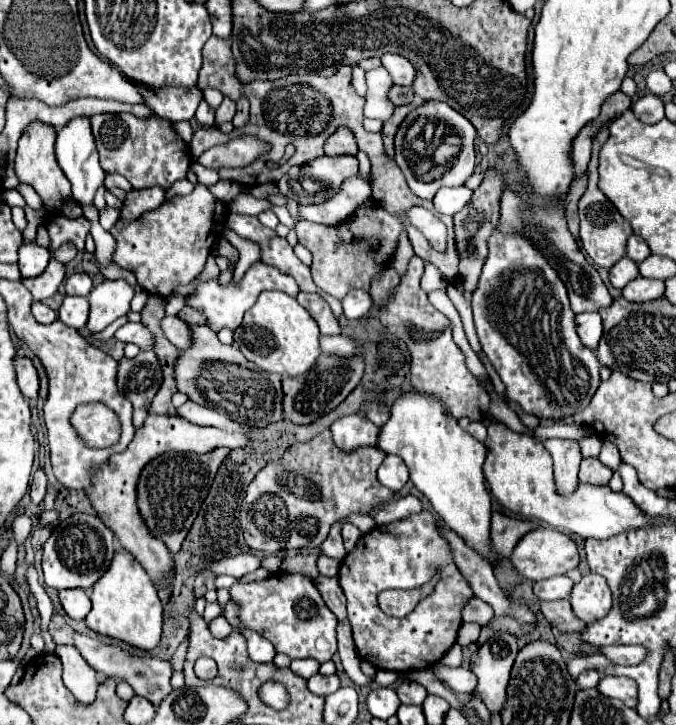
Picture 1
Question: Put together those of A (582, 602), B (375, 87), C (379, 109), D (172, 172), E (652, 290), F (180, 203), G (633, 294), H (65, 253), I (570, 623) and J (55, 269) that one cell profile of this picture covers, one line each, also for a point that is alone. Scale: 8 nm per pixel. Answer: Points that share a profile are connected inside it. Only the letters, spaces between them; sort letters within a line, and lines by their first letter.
A
B C
D
E G
F
H
I
J

